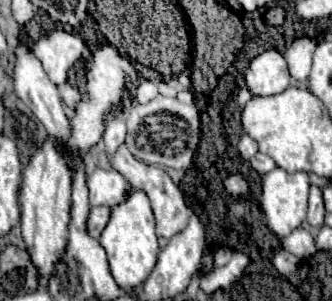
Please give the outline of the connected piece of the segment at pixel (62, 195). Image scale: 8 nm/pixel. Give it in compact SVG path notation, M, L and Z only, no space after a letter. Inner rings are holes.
M48 141L30 157L30 165L24 169L20 187L20 211L22 211L22 237L30 251L34 265L40 271L40 285L48 283L56 261L66 249L68 221L70 221L70 185L72 171L66 157L56 149L54 141Z

